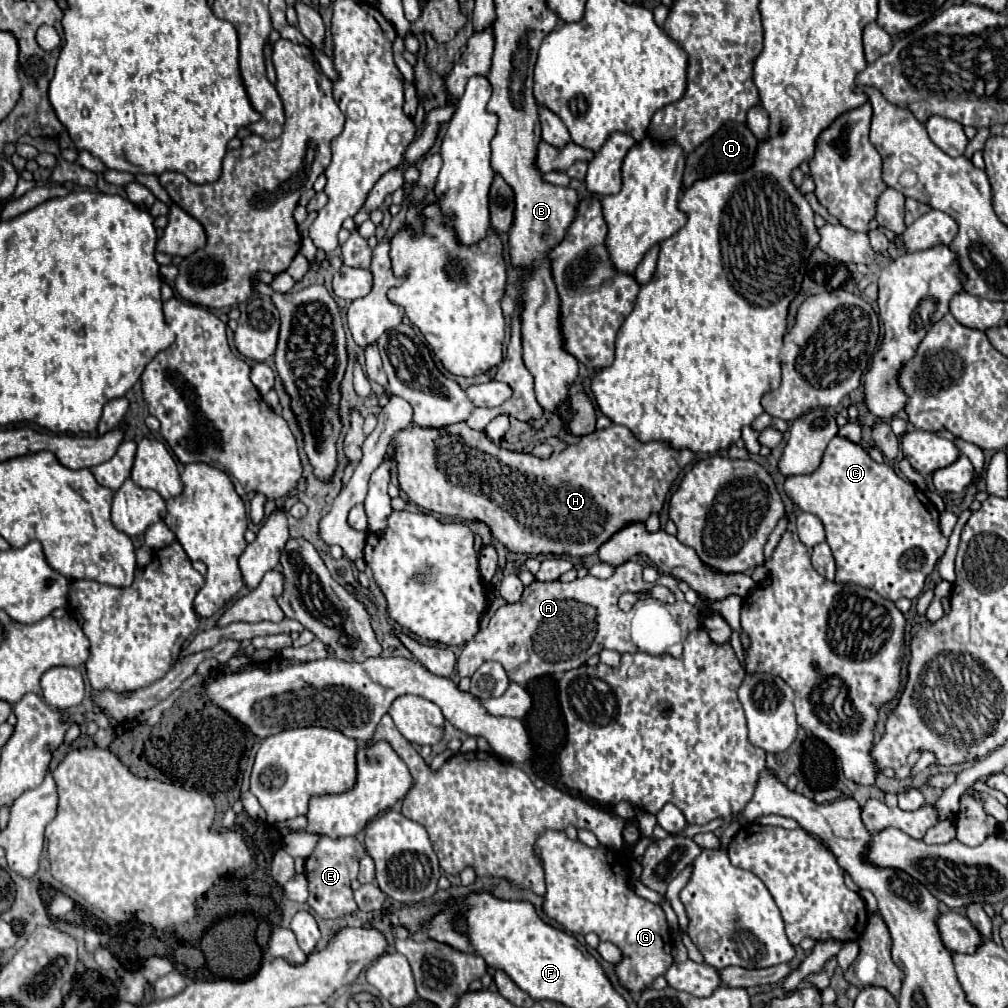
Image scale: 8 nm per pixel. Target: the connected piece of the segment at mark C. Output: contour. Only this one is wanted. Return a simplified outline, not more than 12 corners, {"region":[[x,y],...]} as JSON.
{"region":[[831,439],[787,477],[837,583],[917,599],[947,549],[925,493]]}

